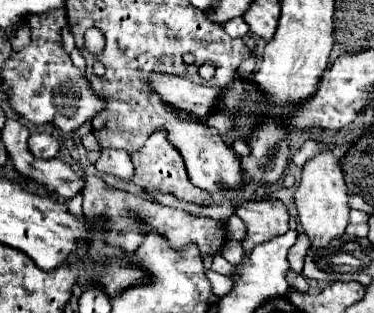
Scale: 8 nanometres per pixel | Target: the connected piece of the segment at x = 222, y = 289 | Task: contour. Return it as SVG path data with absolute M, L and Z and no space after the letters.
M207 271L207 279L211 281L211 285L213 285L213 293L215 293L217 297L225 297L225 295L233 289L233 281L231 281L231 277L219 275L219 273L215 273L215 271Z

